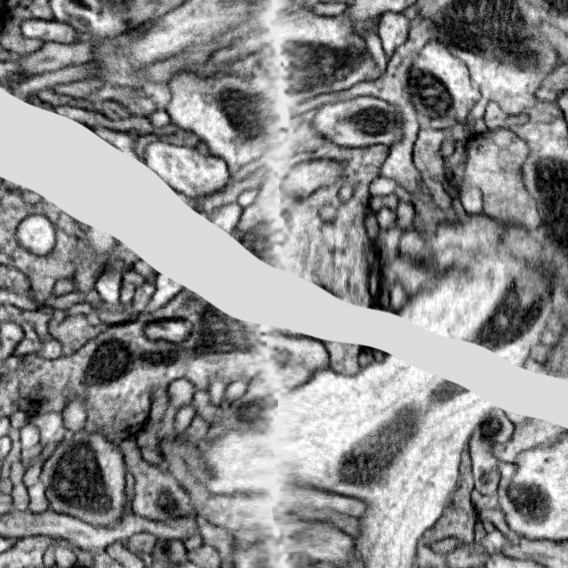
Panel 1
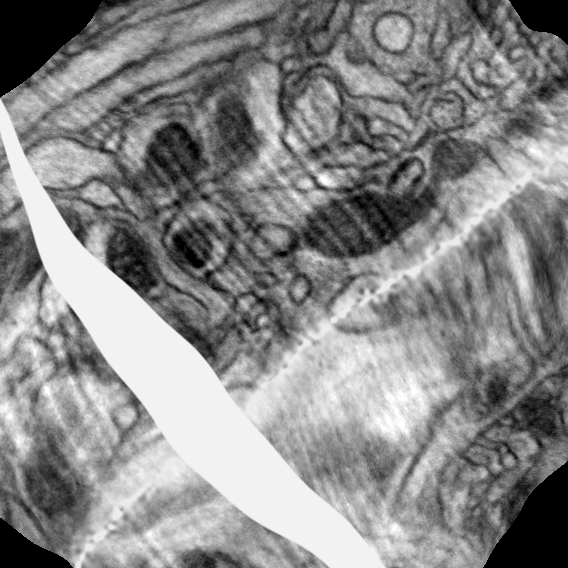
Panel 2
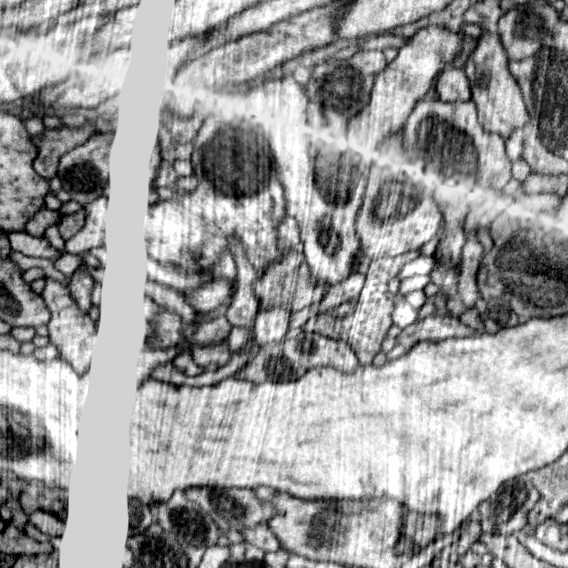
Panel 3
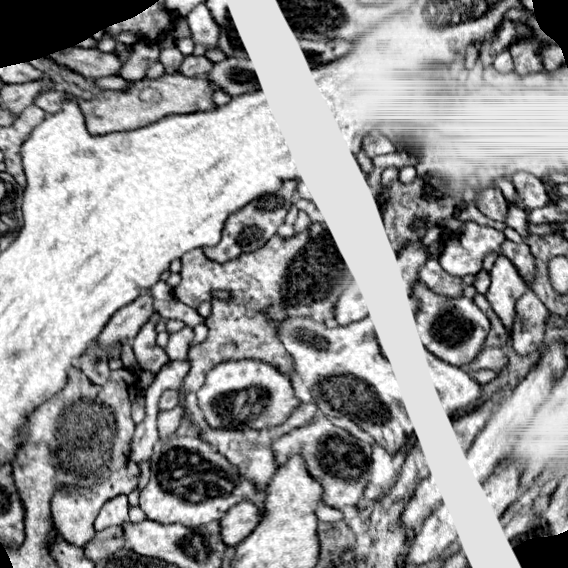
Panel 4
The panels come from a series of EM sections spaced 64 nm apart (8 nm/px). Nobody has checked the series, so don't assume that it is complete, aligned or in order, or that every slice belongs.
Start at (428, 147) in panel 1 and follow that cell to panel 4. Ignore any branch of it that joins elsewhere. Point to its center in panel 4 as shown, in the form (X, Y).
(167, 400)

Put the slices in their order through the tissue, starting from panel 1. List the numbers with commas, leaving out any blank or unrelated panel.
1, 2, 4, 3

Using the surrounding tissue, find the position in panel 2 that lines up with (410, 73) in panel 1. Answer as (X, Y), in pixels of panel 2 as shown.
(124, 233)

